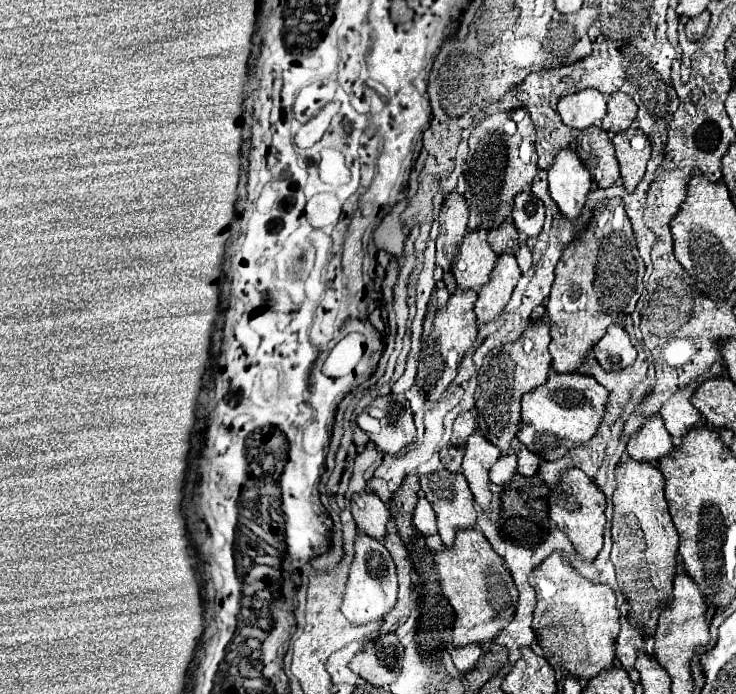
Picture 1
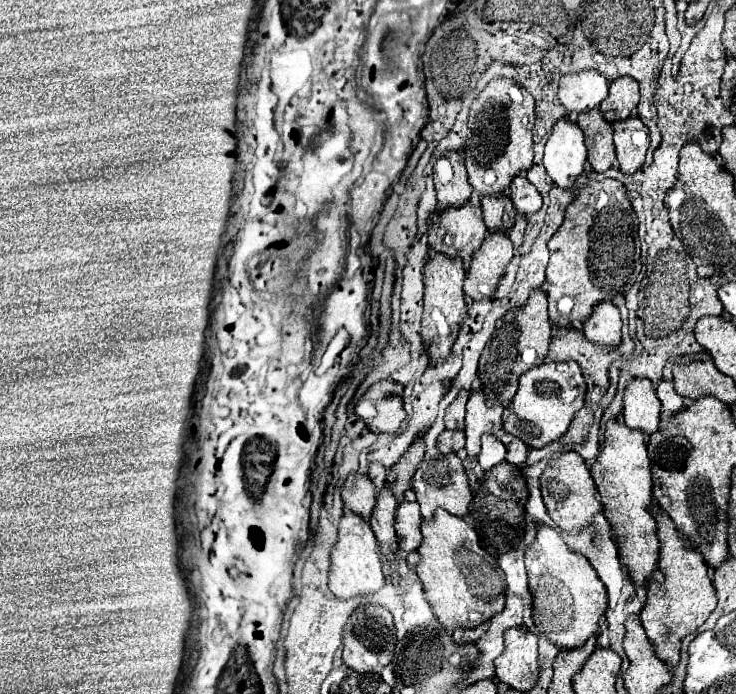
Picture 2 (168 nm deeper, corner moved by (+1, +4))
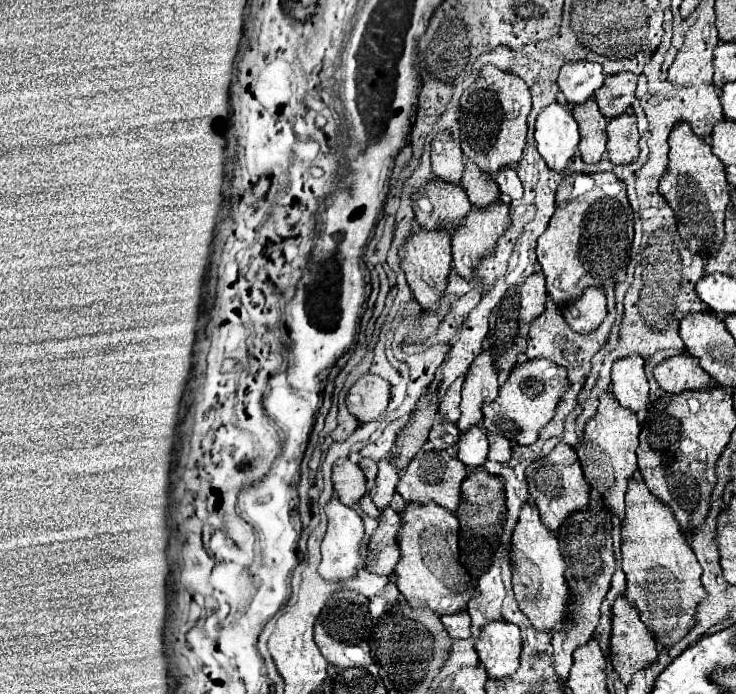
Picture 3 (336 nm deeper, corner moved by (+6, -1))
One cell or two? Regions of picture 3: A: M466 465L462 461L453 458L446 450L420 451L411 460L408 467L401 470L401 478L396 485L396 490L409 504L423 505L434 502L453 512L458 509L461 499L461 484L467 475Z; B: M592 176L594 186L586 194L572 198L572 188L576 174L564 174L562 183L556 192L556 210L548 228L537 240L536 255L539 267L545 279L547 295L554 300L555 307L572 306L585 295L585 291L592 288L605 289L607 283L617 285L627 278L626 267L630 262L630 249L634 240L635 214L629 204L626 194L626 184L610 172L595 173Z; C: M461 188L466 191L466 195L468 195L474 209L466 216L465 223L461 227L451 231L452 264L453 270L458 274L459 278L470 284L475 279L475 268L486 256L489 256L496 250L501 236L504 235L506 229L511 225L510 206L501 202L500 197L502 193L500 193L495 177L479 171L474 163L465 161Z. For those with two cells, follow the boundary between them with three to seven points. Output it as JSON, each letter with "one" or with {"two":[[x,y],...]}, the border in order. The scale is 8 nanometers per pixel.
{"A":"one","B":"one","C":{"two":[[501,202],[487,207],[474,208]]}}

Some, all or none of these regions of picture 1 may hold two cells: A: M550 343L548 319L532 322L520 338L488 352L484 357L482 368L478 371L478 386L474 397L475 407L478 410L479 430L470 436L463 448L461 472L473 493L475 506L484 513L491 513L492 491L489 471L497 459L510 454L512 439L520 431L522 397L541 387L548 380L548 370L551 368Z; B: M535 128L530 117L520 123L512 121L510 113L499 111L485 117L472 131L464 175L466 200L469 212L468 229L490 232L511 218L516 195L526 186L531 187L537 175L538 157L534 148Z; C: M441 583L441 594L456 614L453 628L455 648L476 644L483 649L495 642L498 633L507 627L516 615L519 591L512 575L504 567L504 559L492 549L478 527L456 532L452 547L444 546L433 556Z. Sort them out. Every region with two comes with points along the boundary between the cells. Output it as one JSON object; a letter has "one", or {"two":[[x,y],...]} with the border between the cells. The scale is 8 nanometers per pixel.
{"A":{"two":[[479,430],[489,442],[492,442],[499,449],[501,455]]},"B":"one","C":"one"}

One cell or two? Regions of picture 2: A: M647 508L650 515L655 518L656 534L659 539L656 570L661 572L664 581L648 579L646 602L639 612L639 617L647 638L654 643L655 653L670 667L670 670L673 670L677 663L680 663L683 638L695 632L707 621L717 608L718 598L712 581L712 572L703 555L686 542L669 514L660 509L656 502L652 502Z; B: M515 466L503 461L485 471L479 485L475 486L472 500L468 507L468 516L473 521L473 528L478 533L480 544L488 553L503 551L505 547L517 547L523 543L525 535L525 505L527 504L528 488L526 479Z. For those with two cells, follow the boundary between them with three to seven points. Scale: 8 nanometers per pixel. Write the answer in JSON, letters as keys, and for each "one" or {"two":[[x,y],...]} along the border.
{"A":"one","B":"one"}

